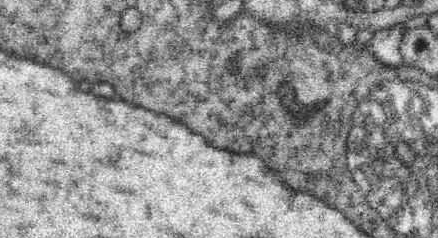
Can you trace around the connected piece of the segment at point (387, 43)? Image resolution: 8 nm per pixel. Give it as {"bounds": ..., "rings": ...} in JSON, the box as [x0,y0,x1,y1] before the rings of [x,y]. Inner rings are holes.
{"bounds":[371,22,409,66],"rings":[[[403,22],[374,33],[371,46],[373,46],[373,54],[380,63],[391,66],[399,66],[404,63],[401,43],[407,29],[409,29],[409,23]]]}

